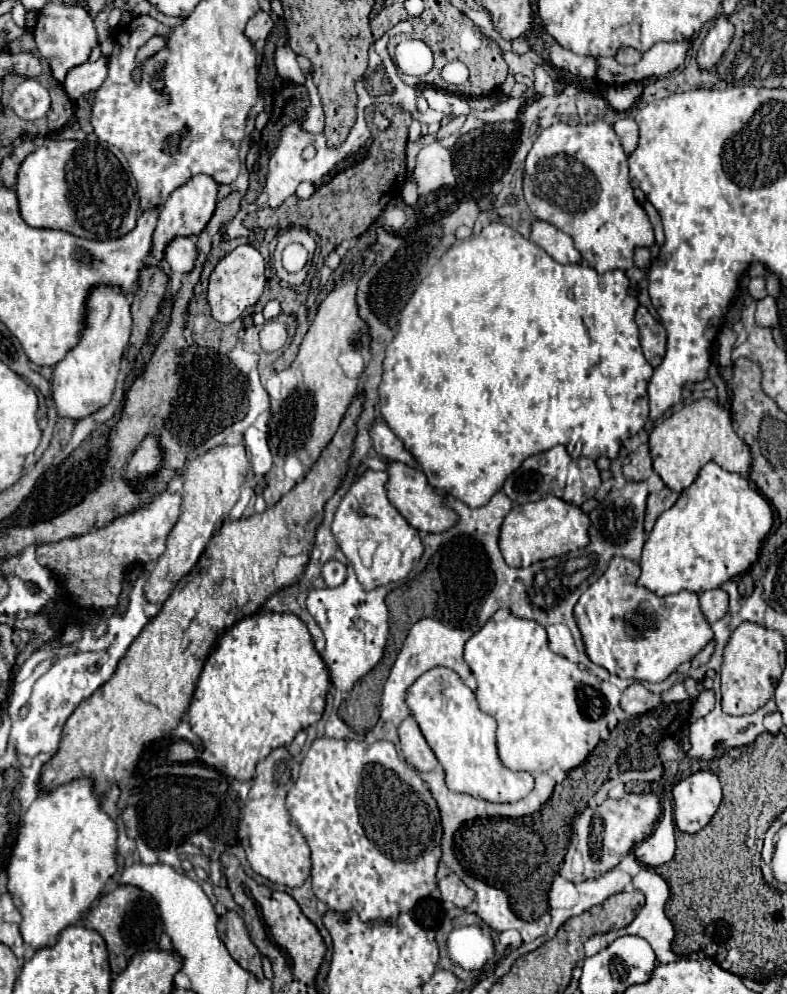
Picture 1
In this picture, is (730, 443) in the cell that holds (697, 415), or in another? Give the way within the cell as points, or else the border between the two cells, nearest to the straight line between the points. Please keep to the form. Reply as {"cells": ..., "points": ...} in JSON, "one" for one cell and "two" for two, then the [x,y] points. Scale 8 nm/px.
{"cells":"one","points":[[715,430]]}

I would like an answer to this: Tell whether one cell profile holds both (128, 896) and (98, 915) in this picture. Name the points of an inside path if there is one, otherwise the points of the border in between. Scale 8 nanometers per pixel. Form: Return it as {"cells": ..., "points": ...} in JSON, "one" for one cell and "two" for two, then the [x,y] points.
{"cells":"one","points":[[118,911]]}

